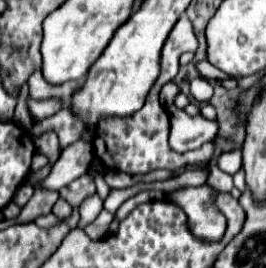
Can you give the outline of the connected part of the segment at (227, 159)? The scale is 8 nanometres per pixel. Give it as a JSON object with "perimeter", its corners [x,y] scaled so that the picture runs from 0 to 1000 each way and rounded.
{"perimeter":[[[880,556],[865,571],[835,571],[820,593],[820,623],[865,653],[902,638],[910,623],[910,556]]]}

